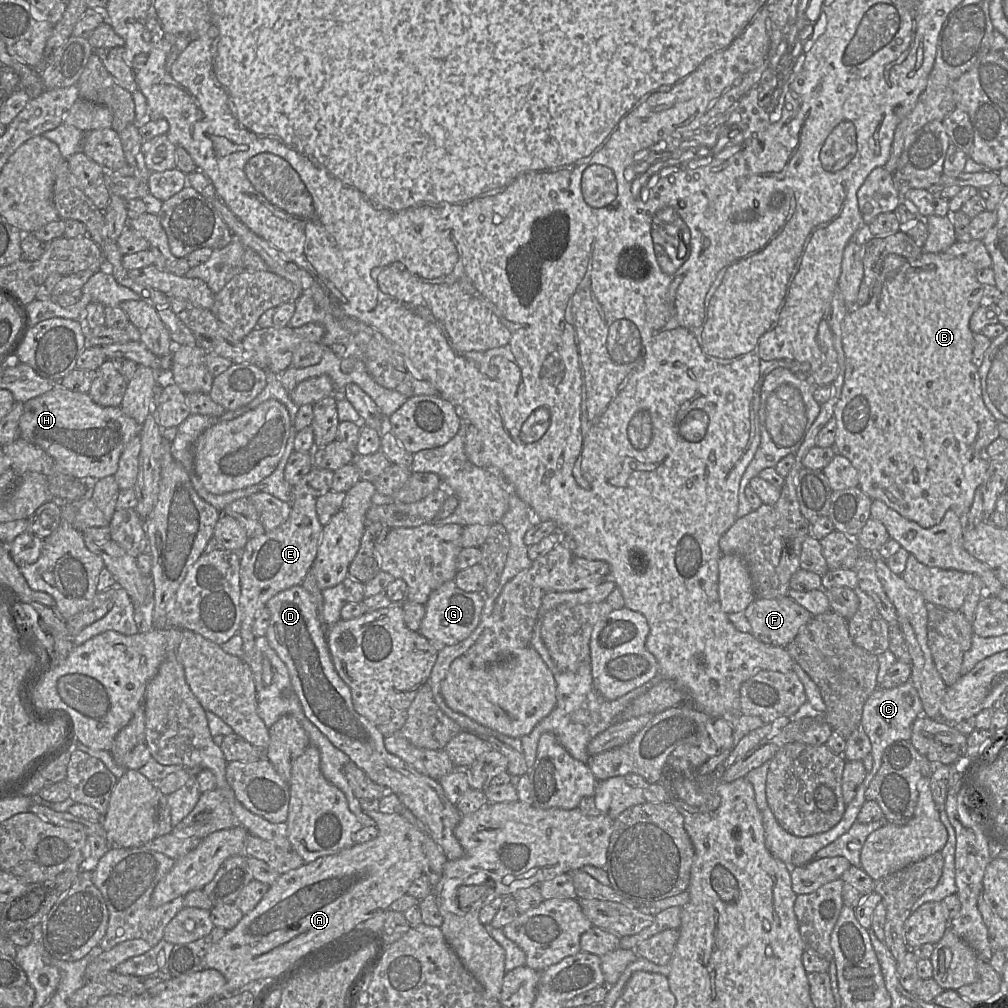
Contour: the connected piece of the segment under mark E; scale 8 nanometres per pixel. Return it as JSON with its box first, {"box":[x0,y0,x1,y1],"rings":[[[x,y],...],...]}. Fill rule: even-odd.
{"box":[239,496,323,652],"rings":[[[303,496],[291,503],[291,514],[286,523],[275,530],[249,539],[241,553],[240,580],[242,613],[239,634],[243,639],[243,650],[250,652],[255,647],[252,627],[258,611],[278,593],[301,585],[316,559],[323,526],[316,511],[317,498]]]}

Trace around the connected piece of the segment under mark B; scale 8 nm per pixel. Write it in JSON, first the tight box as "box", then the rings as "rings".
{"box":[832,253,999,528],"rings":[[[923,253],[919,258],[913,260],[908,260],[898,255],[888,255],[883,261],[880,275],[873,288],[873,293],[868,303],[866,303],[863,306],[854,307],[848,310],[842,322],[842,347],[845,355],[845,375],[844,375],[844,384],[843,384],[842,392],[834,408],[833,417],[836,419],[836,434],[835,434],[835,442],[832,448],[834,449],[836,454],[840,454],[846,457],[856,468],[859,479],[858,487],[865,494],[867,494],[872,500],[880,500],[884,502],[888,507],[898,512],[901,516],[917,523],[923,528],[931,528],[935,525],[938,525],[942,521],[945,513],[948,510],[953,510],[960,517],[965,518],[965,516],[967,515],[967,513],[969,512],[972,506],[975,492],[982,485],[982,482],[985,479],[985,474],[988,469],[989,458],[985,455],[985,449],[991,442],[993,442],[996,438],[999,437],[999,432],[997,427],[998,421],[994,418],[994,416],[991,414],[991,412],[987,409],[987,407],[984,404],[982,398],[981,381],[978,373],[978,367],[976,367],[972,361],[973,348],[974,348],[974,340],[973,340],[974,333],[971,331],[969,327],[969,321],[974,311],[979,306],[981,306],[980,300],[984,288],[984,285],[978,282],[976,277],[976,272],[977,269],[973,266],[972,263],[968,262],[967,260],[948,255],[946,253]]]}

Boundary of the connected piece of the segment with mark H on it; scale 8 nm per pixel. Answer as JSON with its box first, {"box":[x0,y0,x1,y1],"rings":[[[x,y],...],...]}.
{"box":[19,382,141,482],"rings":[[[60,382],[48,392],[24,402],[19,421],[20,437],[44,450],[54,460],[57,471],[86,482],[114,476],[125,446],[139,435],[140,429],[141,425],[124,414],[120,407],[98,405],[88,393],[66,389]]]}

